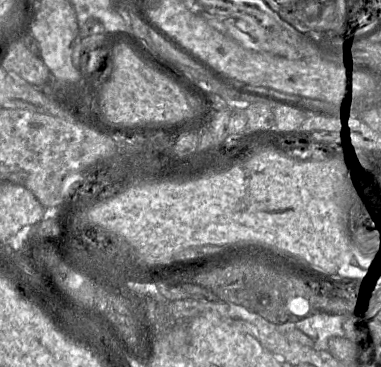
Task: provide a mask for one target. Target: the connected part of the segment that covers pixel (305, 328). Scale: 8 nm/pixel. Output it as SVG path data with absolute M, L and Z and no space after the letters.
M318 312L299 319L295 327L312 339L314 349L328 351L330 338L344 337L342 324L342 315Z

